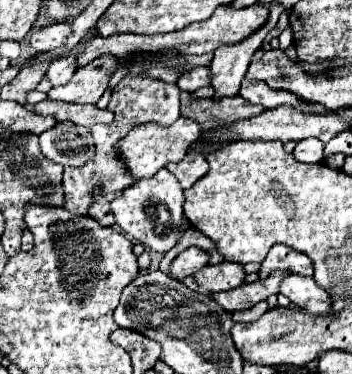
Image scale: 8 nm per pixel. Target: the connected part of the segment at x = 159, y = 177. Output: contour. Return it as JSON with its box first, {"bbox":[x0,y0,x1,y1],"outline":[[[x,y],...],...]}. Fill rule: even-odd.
{"bbox":[112,169,184,251],"outline":[[[160,169],[154,177],[148,179],[140,179],[136,181],[136,185],[130,185],[128,189],[122,191],[122,195],[118,195],[112,201],[112,213],[116,217],[116,223],[122,227],[122,231],[130,237],[134,237],[138,243],[142,243],[148,249],[154,251],[162,251],[162,237],[172,233],[174,225],[168,225],[164,219],[174,219],[174,223],[178,225],[184,217],[182,207],[174,207],[174,209],[166,209],[164,205],[184,205],[184,195],[182,195],[182,187],[178,183],[178,179],[168,171],[168,169]]]}

